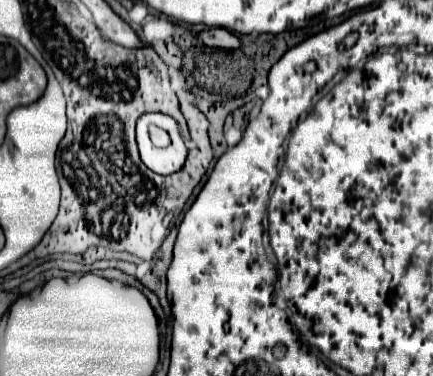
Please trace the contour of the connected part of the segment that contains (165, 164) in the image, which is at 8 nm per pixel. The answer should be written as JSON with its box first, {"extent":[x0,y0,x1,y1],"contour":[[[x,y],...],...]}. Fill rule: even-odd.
{"extent":[137,113,187,175],"contour":[[[143,113],[137,121],[137,145],[141,153],[141,161],[159,175],[171,175],[183,167],[187,157],[187,147],[179,135],[179,127],[171,115],[165,113]],[[155,123],[157,127],[165,129],[171,137],[169,147],[155,147],[149,139],[149,125]]]}

